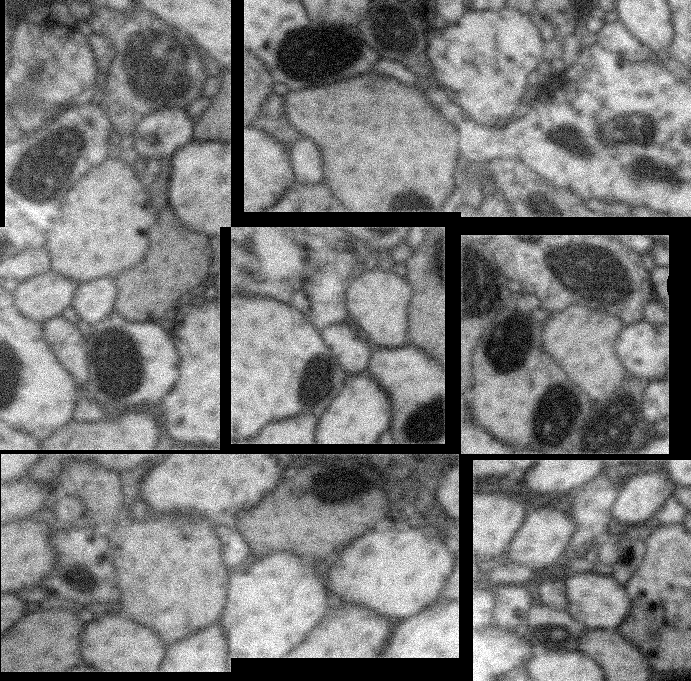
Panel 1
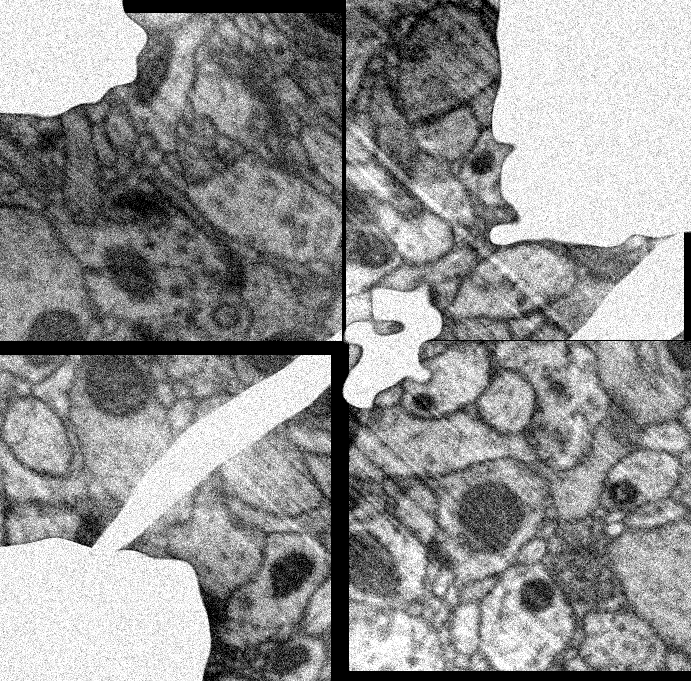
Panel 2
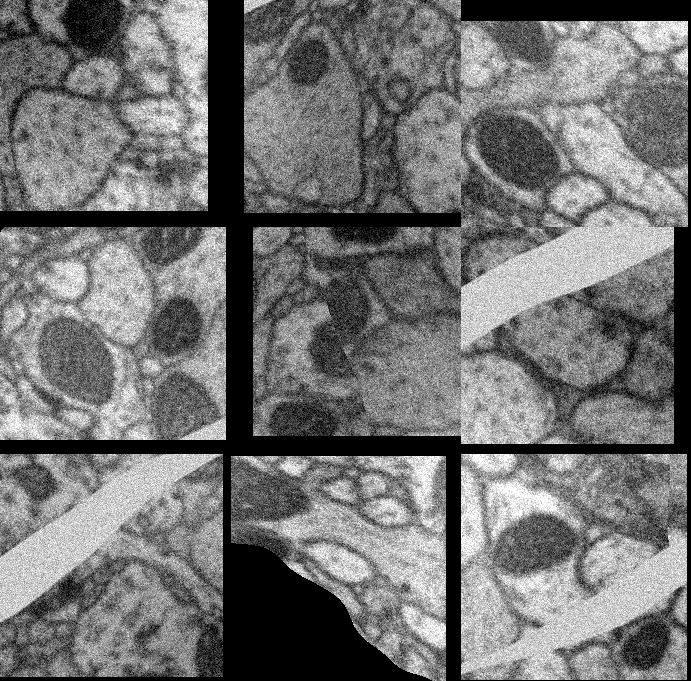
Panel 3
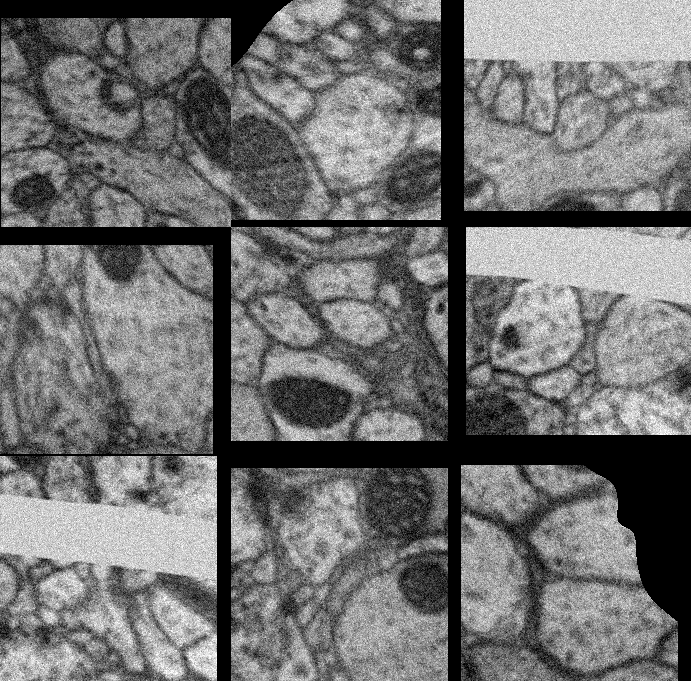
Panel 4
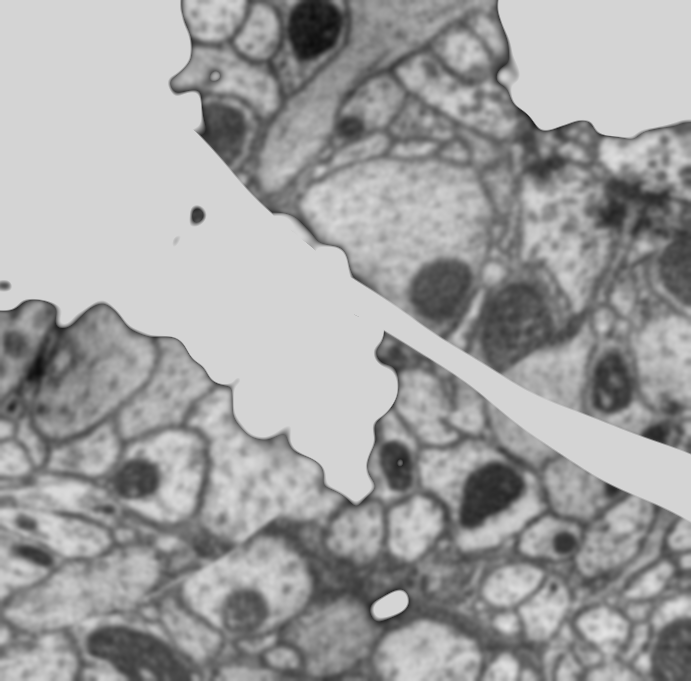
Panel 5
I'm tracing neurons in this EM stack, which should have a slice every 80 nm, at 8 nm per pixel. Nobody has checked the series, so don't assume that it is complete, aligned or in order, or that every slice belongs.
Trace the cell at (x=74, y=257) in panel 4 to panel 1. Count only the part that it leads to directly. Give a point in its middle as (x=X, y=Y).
(x=345, y=344)

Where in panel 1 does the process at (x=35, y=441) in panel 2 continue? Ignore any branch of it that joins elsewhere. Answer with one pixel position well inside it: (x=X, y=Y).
(x=379, y=301)

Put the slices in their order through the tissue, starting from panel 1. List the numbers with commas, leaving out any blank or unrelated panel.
1, 3, 4, 5, 2

